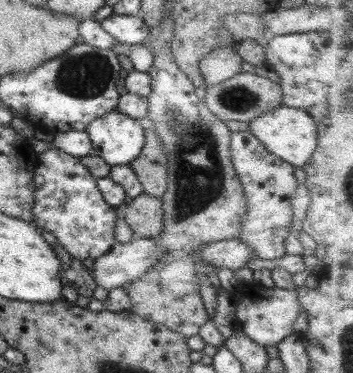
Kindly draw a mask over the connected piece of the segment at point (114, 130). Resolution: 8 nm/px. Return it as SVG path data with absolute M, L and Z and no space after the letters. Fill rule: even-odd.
M117 109L89 122L84 130L92 145L89 154L101 157L110 167L134 161L145 141L140 120Z

